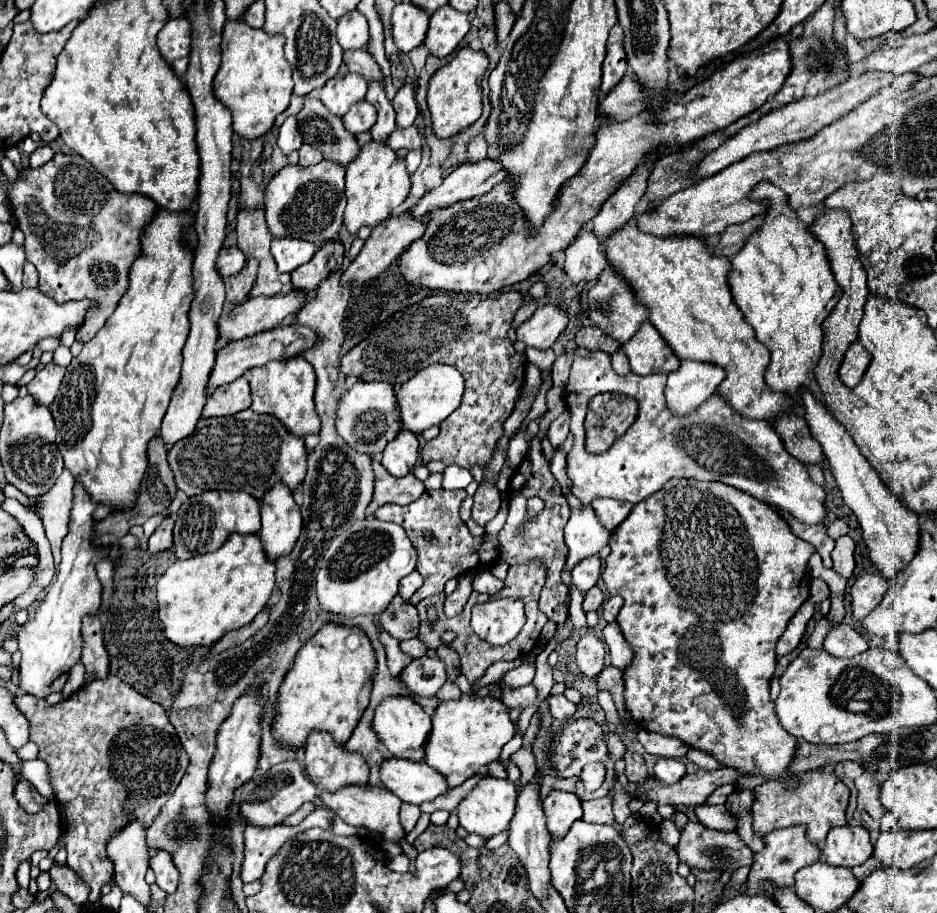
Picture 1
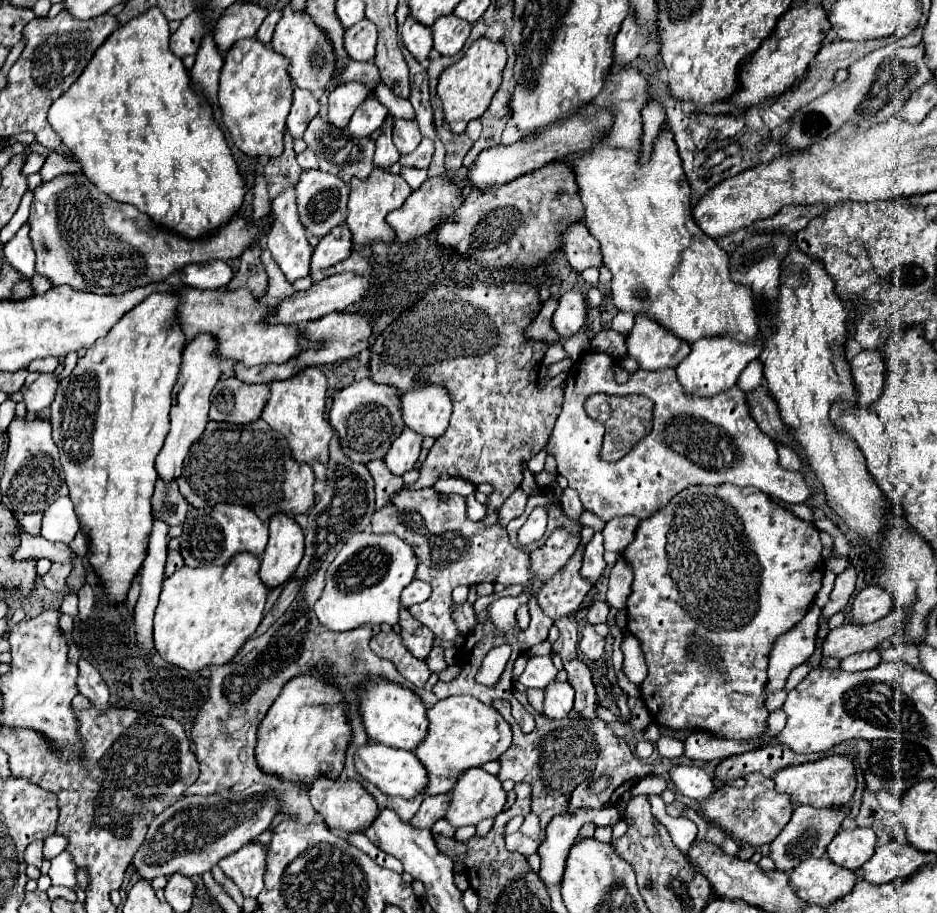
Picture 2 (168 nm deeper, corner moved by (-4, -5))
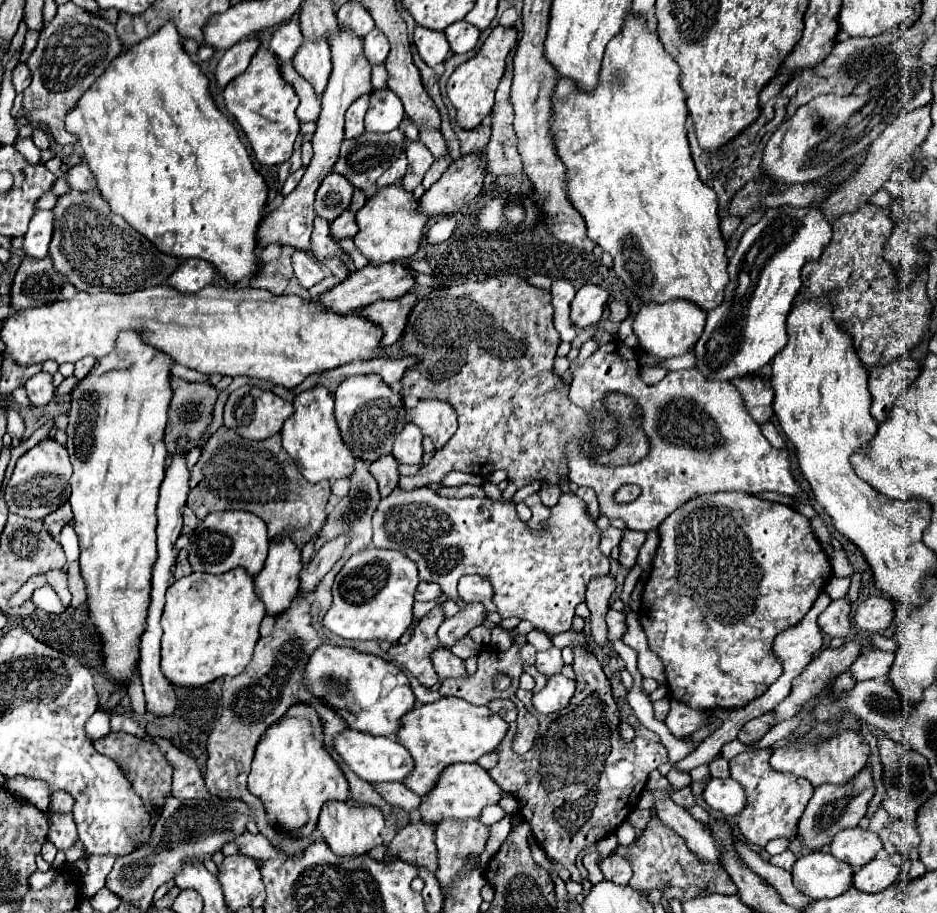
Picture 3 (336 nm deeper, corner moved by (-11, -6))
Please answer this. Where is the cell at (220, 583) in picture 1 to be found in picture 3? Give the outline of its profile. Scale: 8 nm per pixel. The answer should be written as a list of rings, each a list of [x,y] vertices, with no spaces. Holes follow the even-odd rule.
[[[242,567],[224,575],[190,573],[176,579],[166,593],[162,615],[162,673],[178,685],[206,685],[218,677],[238,675],[250,663],[266,607],[254,591],[254,577]]]

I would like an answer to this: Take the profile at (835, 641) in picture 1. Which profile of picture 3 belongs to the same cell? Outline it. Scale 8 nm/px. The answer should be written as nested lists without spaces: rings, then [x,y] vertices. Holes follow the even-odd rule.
[[[866,649],[850,667],[852,675],[856,681],[866,681],[866,679],[878,679],[888,675],[890,667],[894,663],[894,655],[880,651],[880,649]]]

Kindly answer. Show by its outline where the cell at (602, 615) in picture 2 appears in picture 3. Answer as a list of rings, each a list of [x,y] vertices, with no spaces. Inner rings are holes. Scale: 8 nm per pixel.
[[[608,609],[606,613],[606,625],[608,625],[608,639],[620,639],[626,631],[626,615],[616,609]]]

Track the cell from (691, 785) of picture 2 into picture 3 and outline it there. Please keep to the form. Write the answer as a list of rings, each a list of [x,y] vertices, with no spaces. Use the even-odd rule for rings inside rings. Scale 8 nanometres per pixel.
[[[710,777],[704,787],[704,801],[724,815],[736,815],[744,809],[744,789],[734,779]]]

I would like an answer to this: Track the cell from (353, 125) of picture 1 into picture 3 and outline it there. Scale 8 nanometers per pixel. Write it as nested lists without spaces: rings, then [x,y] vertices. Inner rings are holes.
[[[380,89],[370,93],[370,107],[364,119],[366,131],[388,133],[398,127],[404,117],[402,101],[390,89]]]

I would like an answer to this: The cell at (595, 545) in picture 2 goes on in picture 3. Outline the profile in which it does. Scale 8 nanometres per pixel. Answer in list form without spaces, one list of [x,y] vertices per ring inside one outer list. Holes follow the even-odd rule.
[[[608,527],[606,531],[602,531],[602,543],[600,543],[600,551],[602,551],[602,555],[610,557],[612,549],[620,543],[620,539],[622,539],[622,531],[620,531],[620,529]]]

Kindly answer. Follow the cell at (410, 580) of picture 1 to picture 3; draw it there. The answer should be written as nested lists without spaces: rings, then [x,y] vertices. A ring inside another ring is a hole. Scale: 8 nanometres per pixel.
[[[420,583],[418,585],[418,589],[416,589],[416,595],[414,595],[414,599],[416,601],[434,601],[434,599],[438,599],[440,597],[440,585],[438,583]]]

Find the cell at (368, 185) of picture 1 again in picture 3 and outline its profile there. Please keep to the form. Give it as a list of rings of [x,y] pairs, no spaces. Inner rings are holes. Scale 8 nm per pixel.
[[[388,185],[376,195],[368,197],[368,203],[356,213],[358,233],[354,237],[354,243],[358,251],[374,265],[384,261],[404,261],[418,251],[420,239],[424,237],[426,221],[426,215],[416,213],[414,193],[404,191],[402,185]]]

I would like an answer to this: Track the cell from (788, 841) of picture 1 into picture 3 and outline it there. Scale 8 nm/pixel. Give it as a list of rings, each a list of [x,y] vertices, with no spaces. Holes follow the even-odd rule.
[[[870,767],[862,769],[850,783],[846,785],[822,785],[814,789],[814,795],[798,823],[798,839],[810,851],[828,851],[832,837],[848,827],[856,827],[858,821],[866,815],[868,801],[874,795],[874,783],[870,775]]]

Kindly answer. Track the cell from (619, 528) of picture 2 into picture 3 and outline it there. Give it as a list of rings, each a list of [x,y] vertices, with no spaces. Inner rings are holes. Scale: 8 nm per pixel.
[[[624,529],[622,531],[622,541],[620,541],[620,563],[624,567],[634,567],[636,565],[636,557],[640,547],[646,541],[646,533],[644,531],[632,531],[632,529]]]

